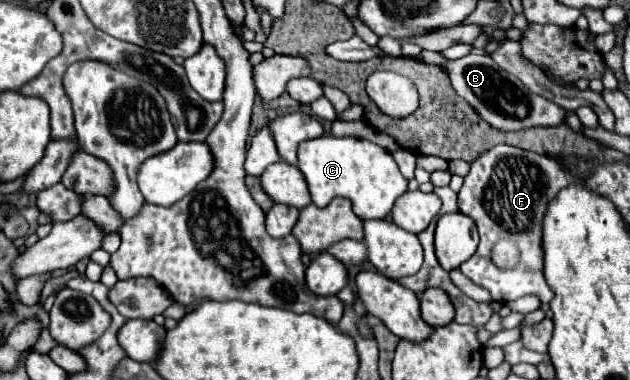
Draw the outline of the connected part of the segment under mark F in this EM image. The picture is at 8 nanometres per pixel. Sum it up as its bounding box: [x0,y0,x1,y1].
[459,144,577,304]

